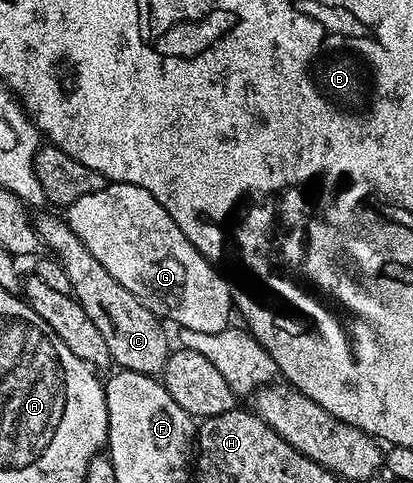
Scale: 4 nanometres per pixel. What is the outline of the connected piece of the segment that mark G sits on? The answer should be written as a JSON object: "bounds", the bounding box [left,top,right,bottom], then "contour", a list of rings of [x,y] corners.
{"bounds":[66,182,234,333],"contour":[[[109,182],[98,193],[74,201],[66,209],[66,218],[78,241],[98,257],[106,273],[118,285],[126,285],[157,319],[194,329],[194,333],[218,333],[230,326],[228,318],[234,315],[230,283],[216,272],[217,264],[194,249],[170,213],[146,189]]]}

